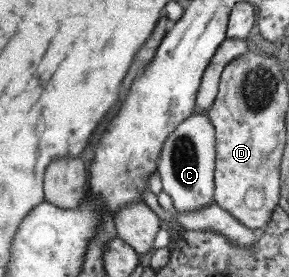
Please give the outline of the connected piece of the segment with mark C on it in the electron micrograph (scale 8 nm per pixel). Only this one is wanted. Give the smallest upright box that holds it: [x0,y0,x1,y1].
[156,111,215,212]

